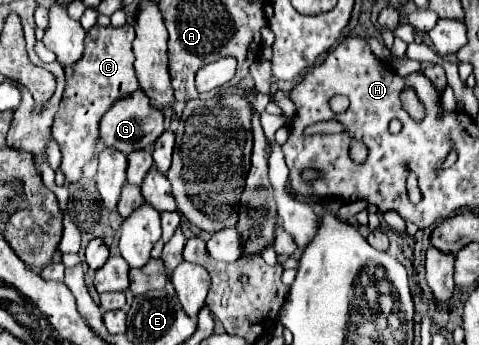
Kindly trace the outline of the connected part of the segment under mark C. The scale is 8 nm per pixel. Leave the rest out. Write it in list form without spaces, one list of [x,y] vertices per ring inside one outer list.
[[[95,24],[85,36],[83,60],[79,60],[79,64],[73,64],[71,68],[65,68],[67,86],[61,98],[59,112],[55,114],[53,138],[61,148],[61,172],[69,182],[77,182],[81,178],[81,168],[95,158],[95,142],[101,116],[115,104],[115,100],[127,98],[139,88],[133,70],[133,38],[135,30],[129,24],[121,28]]]

